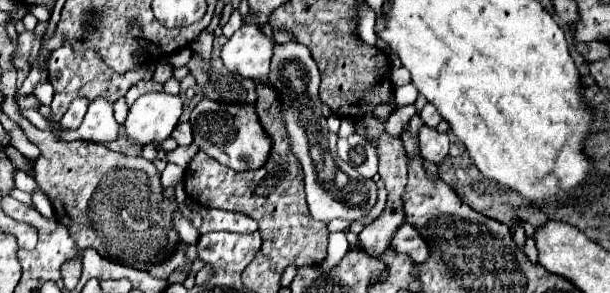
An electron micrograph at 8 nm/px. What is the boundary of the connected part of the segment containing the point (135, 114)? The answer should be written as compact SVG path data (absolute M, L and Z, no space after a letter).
M144 93L140 95L128 111L126 135L136 145L146 145L150 141L162 141L170 137L182 115L180 95L170 93Z

